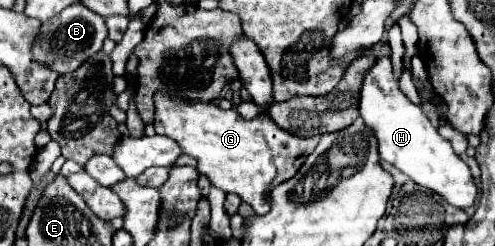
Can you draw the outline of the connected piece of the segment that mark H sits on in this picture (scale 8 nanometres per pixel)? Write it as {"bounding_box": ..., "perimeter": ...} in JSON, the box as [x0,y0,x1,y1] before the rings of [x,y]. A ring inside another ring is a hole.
{"bounding_box":[358,56,478,208],"perimeter":[[[384,56],[366,70],[362,78],[358,110],[366,128],[372,130],[378,140],[378,154],[382,160],[396,166],[420,186],[438,192],[456,208],[468,208],[474,204],[478,190],[474,186],[470,168],[454,154],[450,142],[438,134],[436,126],[422,112],[422,108],[410,102],[410,98],[398,88],[390,58]]]}

